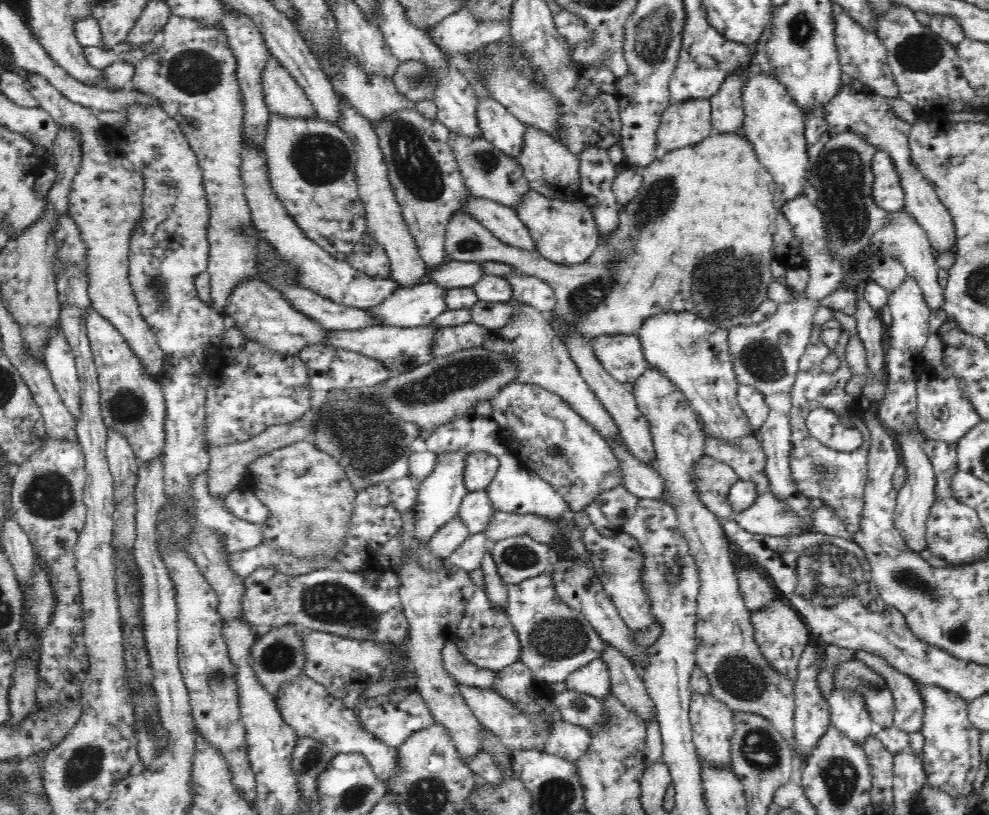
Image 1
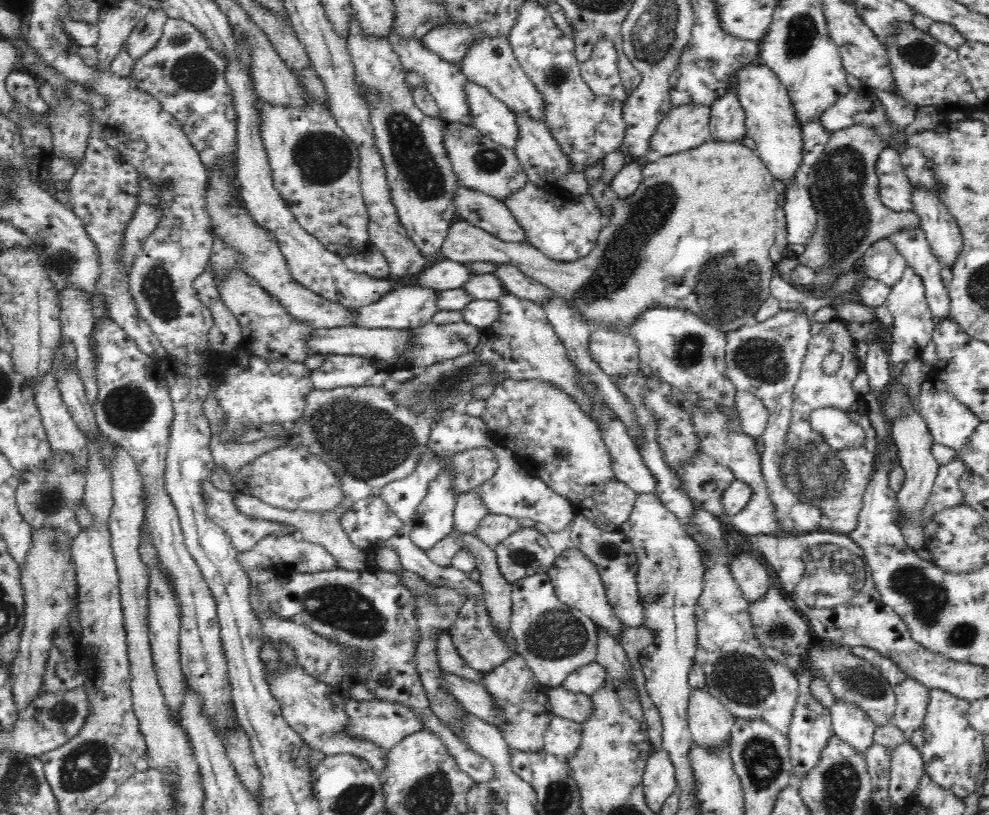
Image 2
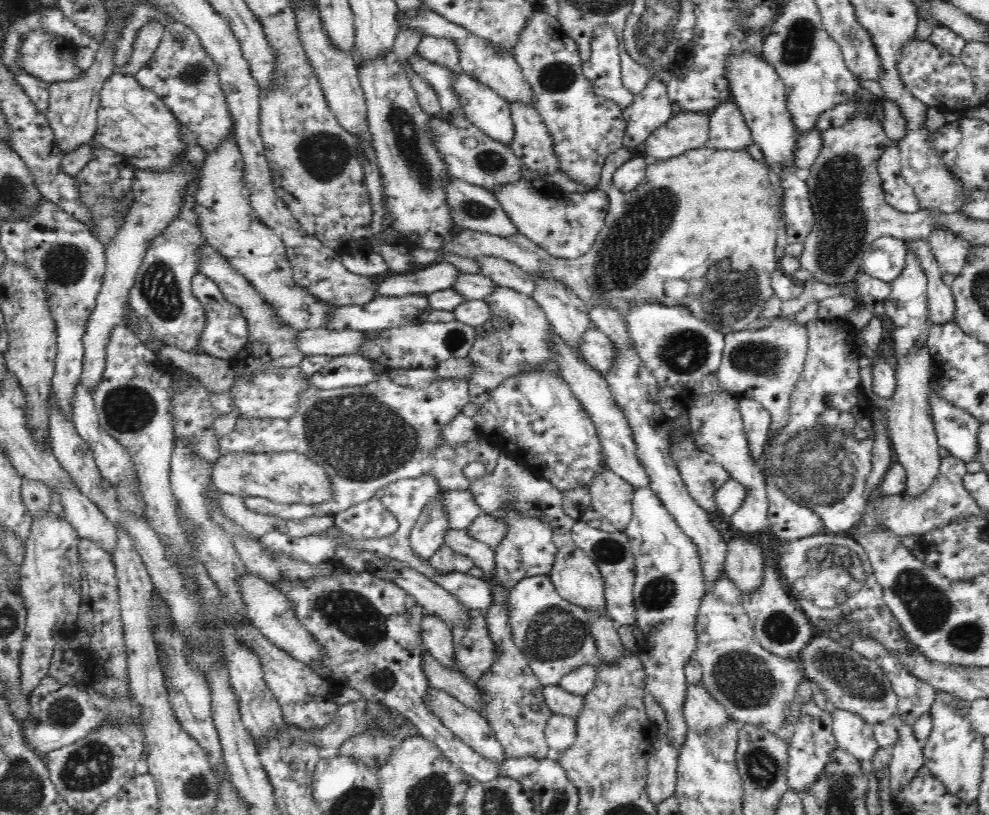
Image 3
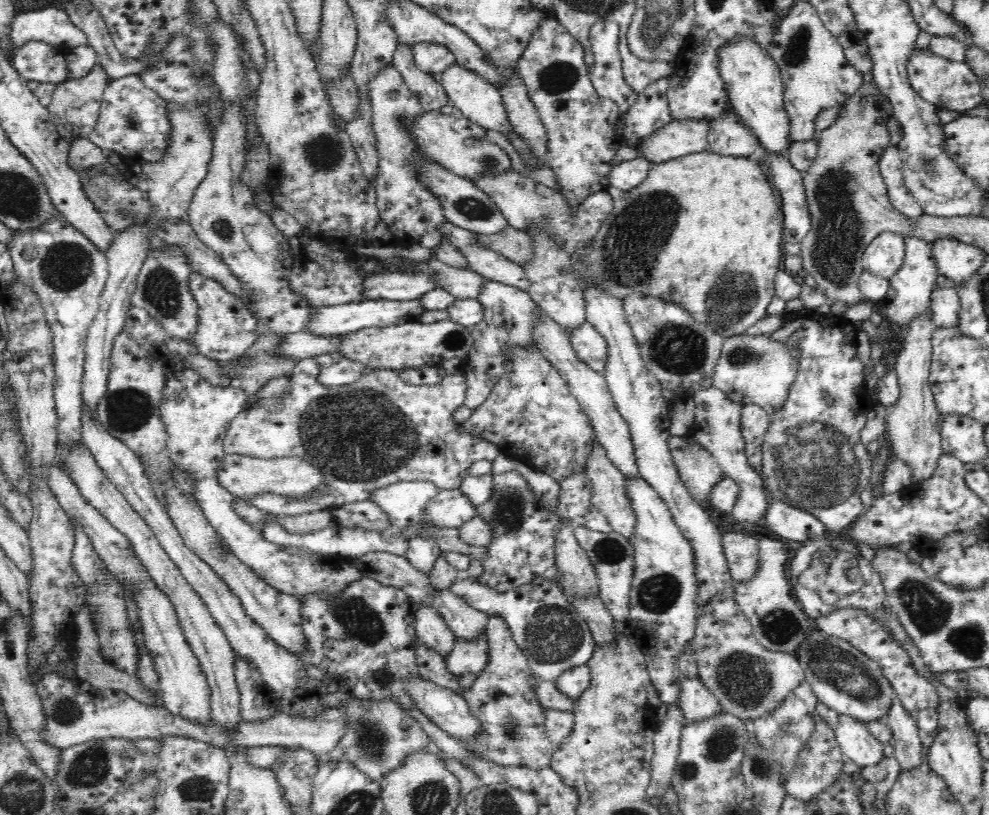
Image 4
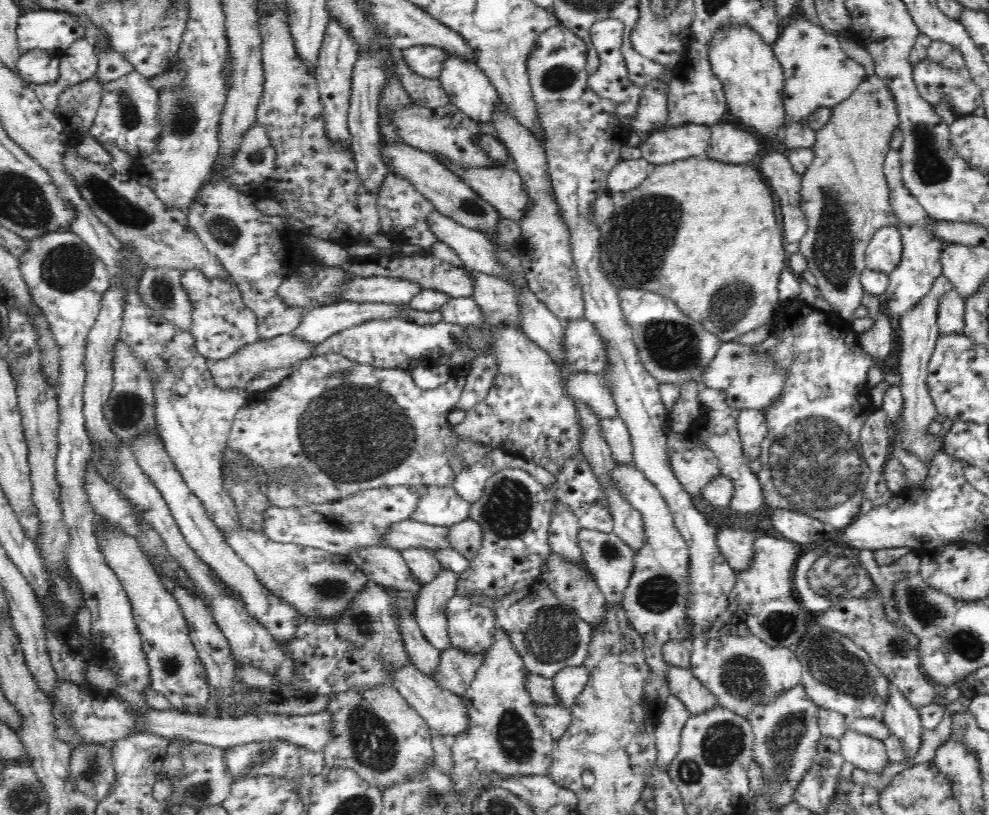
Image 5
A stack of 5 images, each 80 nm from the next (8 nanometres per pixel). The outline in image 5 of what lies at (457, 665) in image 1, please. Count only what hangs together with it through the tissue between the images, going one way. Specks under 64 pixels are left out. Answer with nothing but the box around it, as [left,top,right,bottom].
[415,567,459,651]

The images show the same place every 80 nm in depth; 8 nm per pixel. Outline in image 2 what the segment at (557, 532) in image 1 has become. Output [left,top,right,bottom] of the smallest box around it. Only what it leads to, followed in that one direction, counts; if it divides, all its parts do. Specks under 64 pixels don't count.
[476,513,541,549]

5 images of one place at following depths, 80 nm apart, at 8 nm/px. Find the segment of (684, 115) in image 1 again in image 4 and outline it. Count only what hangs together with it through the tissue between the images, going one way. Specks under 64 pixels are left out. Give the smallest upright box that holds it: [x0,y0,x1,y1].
[636,119,709,163]

